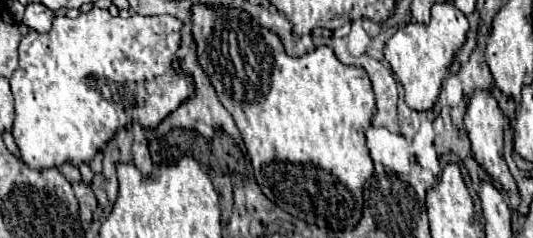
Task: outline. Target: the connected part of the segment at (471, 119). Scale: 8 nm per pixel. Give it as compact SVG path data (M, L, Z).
M475 91L475 95L469 97L469 107L467 107L467 113L465 113L465 129L467 129L467 135L471 139L473 155L481 163L481 167L495 181L501 183L501 187L507 193L515 195L517 193L515 179L511 177L511 173L507 169L507 163L503 161L503 121L505 121L505 115L501 113L501 109L497 105L497 99L489 91Z

